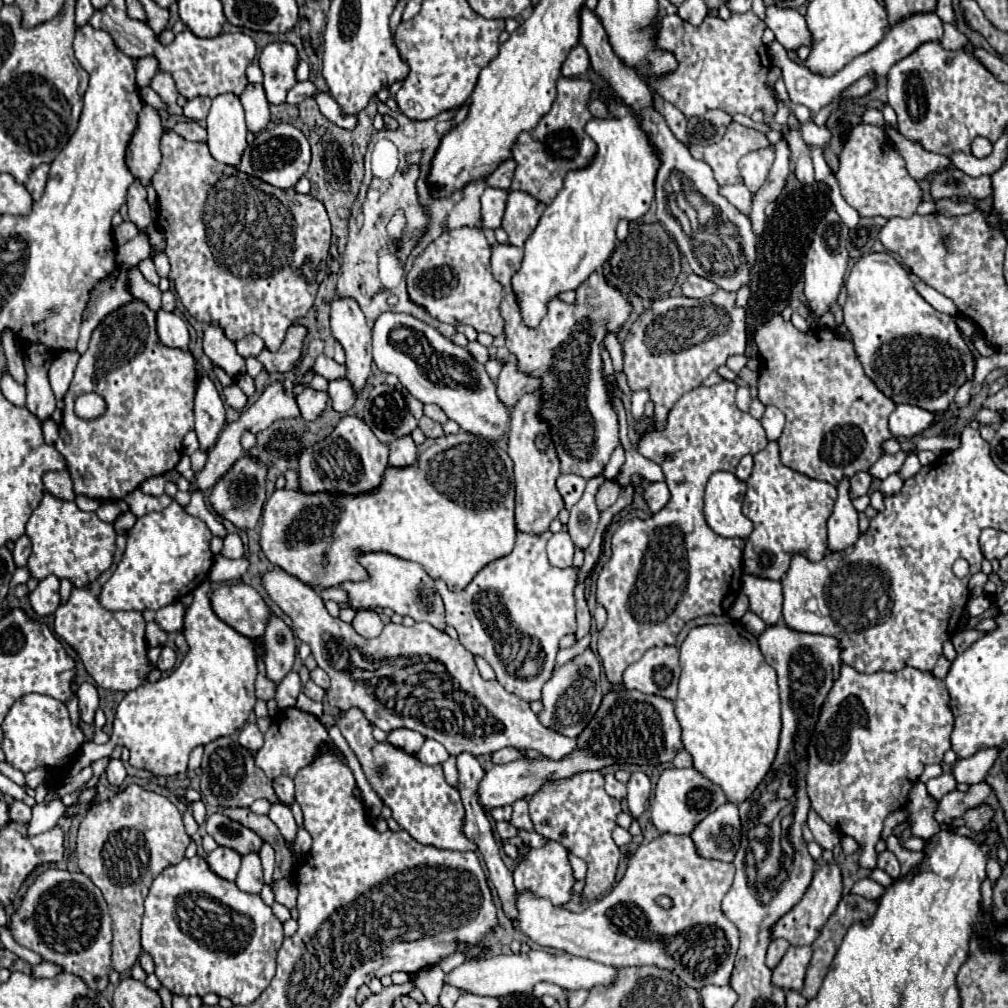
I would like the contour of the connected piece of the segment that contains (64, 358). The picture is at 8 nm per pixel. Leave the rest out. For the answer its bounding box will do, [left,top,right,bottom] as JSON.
[49,350,79,378]

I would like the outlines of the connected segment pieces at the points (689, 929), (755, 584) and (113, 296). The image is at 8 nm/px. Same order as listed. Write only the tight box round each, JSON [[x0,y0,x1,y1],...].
[[515,834,739,990],[743,574,781,626],[77,268,133,354]]

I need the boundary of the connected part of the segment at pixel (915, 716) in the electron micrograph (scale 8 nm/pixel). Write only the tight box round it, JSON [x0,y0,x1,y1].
[807,666,953,864]

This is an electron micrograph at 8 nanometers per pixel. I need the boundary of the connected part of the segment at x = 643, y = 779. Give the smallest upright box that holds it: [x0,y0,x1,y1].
[627,772,651,818]

